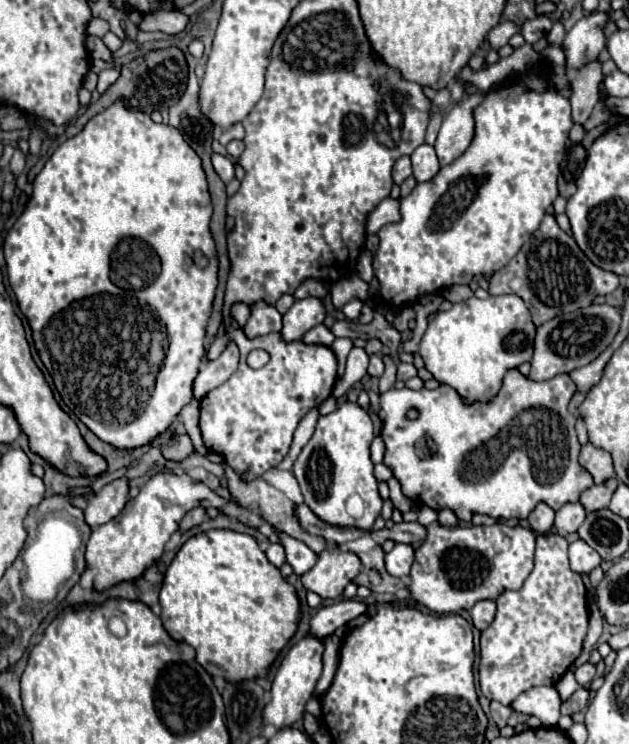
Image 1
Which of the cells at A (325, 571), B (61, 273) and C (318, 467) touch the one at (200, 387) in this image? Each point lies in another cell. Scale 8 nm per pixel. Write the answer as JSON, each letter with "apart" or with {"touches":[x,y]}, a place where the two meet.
{"A":"apart","B":{"touches":[195,377]},"C":"apart"}

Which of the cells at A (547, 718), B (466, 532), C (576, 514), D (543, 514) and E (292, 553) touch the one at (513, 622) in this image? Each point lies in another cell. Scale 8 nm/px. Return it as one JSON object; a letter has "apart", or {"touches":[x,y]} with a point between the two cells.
{"A":{"touches":[527,690]},"B":{"touches":[527,575]},"C":{"touches":[558,532]},"D":{"touches":[545,532]},"E":"apart"}

